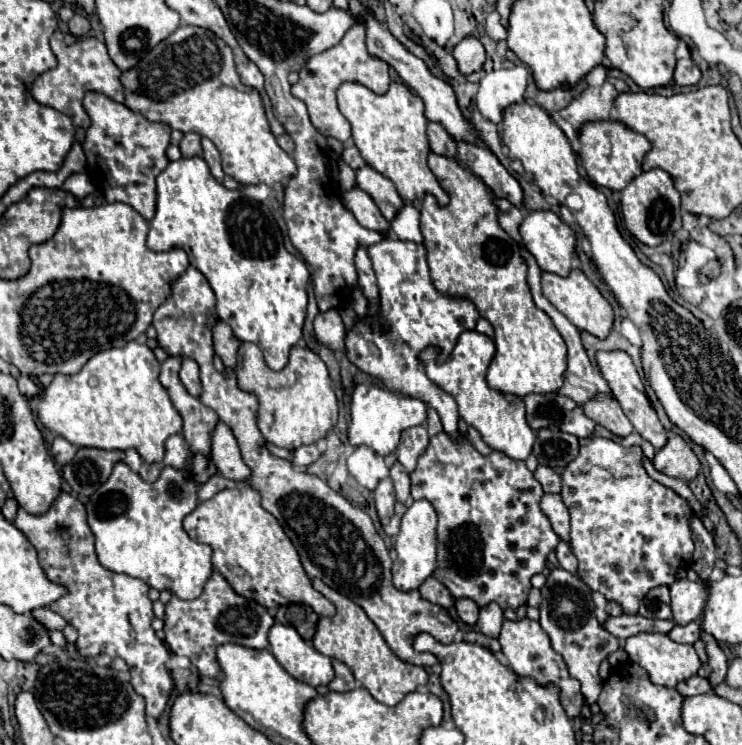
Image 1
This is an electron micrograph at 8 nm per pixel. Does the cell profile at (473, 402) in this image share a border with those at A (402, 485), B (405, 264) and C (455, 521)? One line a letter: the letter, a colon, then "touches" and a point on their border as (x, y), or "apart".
A: apart
B: touches (435, 382)
C: touches (508, 455)

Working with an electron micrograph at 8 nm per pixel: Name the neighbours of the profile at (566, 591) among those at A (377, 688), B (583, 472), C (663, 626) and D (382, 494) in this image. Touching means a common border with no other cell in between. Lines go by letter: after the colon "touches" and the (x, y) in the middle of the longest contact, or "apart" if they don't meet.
A: apart
B: touches (584, 582)
C: touches (610, 633)
D: apart

